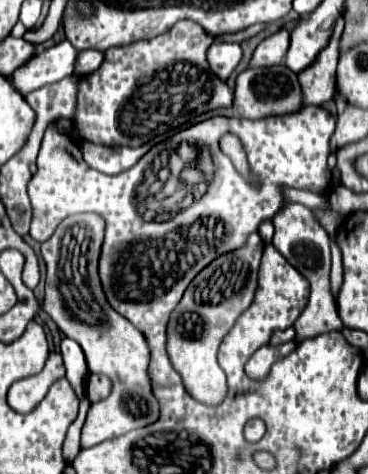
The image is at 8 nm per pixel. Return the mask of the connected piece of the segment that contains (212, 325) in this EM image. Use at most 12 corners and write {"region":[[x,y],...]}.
{"region":[[258,256],[220,284],[216,260],[186,288],[166,324],[166,350],[186,392],[218,406],[222,336],[252,304]]}

